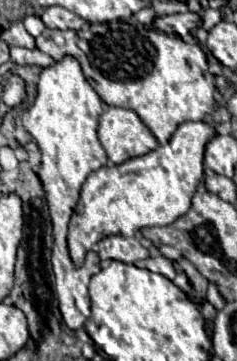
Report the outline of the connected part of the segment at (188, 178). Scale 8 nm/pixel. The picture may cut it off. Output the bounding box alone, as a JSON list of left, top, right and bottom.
[67,122,215,266]

